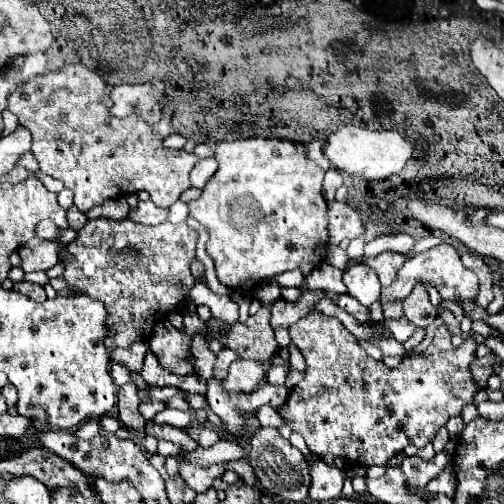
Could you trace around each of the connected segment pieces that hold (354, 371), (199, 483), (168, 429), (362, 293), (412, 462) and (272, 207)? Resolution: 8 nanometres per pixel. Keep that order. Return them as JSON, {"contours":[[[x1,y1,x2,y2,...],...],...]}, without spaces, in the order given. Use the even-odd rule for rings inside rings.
{"contours":[[[311,311,299,321,299,325,291,325,289,337,291,343,303,353,307,371,303,381,291,389,289,399,277,407,277,411,291,431,301,433,307,447,313,453,323,455,325,461,339,455,359,465,385,465,391,455,401,453,409,443,415,443,415,447,431,443,433,435,451,417,461,415,461,409,471,403,477,393,477,385,469,373,469,363,475,359,477,343,467,337,461,347,453,347,451,333,445,323,437,327,431,345,423,353,403,357,397,369,389,369,381,361,371,359,339,319,327,317,319,311]],[[173,455,173,457,175,457,177,463,179,463,179,473,181,473,181,477,183,477,185,483,187,483,193,491,197,491,197,493,207,491,207,489,212,486,213,479,221,477,227,469,233,469,233,471,235,471,235,461,223,463,223,465,213,465,213,467,203,469,203,467,199,467,199,465,189,463,183,455]],[[149,421,147,423,147,435,153,435,155,439,167,439,167,441,177,443,179,447,183,447,183,453,191,453,199,447,199,443,195,439,191,439,185,429,171,425,155,425,153,421]],[[355,265,343,273,347,293,355,297,361,305,371,305,379,299,381,283,377,273,369,265]],[[439,451,431,461,423,461,419,457,405,457,401,470,406,477,408,488,423,489,449,463,451,463,449,453,447,451]],[[251,137,243,141,219,141,215,145,219,169,201,189,201,197,189,201,189,215,209,231,207,253,211,255,217,279,229,289,255,289,263,279,277,277,291,269,311,273,327,251,327,203,321,195,325,171,307,161,305,149,299,143,285,139]]]}

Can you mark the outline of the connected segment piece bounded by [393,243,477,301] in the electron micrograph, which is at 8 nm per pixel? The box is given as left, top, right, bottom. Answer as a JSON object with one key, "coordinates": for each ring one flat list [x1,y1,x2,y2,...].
{"coordinates":[[441,243,437,247,431,247,429,251,419,253,419,255,415,255,415,257,405,261,405,265,399,269,399,277,397,277,399,283,397,281,393,283,393,285,399,287,395,291,405,291,405,293,401,293,401,297,407,297,411,293,411,289,415,287,415,283,409,285,409,281,405,281,405,279,411,279,411,277,413,279,419,277,417,281,423,281,423,279,429,281,429,285,433,285,441,293,443,299,451,299,451,301,475,299,475,293,477,293,477,277,475,277,475,273,471,273,467,267,463,267,457,249,453,245,449,245,449,243]]}

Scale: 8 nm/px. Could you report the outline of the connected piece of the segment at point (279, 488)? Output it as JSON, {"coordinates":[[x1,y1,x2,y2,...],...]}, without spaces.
{"coordinates":[[259,427,249,441,249,463,255,469,255,475,259,477,261,485,279,499,291,499,291,501,305,501,309,495,311,475,309,465,305,463,299,449,295,449,289,441,277,435,275,427]]}

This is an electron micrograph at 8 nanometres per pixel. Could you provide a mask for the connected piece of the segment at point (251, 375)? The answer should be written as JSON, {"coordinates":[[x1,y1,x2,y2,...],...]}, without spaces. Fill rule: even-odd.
{"coordinates":[[237,359,231,363,229,375,221,381,221,387,223,387,223,391,249,393,251,389,255,389,255,385,259,385,263,381,263,375,265,375,265,369,261,363]]}

